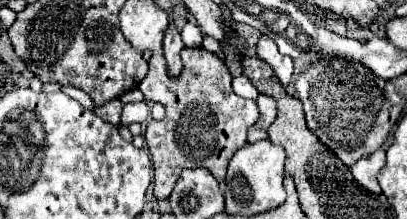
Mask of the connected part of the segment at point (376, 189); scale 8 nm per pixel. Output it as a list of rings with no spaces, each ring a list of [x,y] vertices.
[[[384,148],[376,150],[374,156],[370,158],[362,158],[352,166],[352,176],[358,184],[362,184],[368,192],[372,194],[380,194],[380,184],[378,184],[378,172],[384,168],[386,164],[386,152]]]

